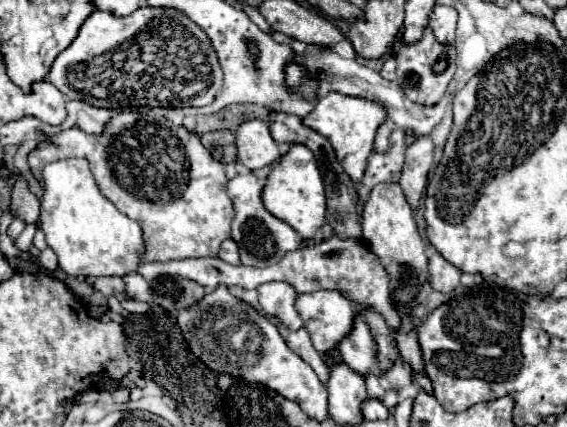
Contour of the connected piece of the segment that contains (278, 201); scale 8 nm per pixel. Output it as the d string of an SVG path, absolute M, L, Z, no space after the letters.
M291 143L289 151L277 163L273 163L261 199L271 215L289 223L301 237L309 239L315 235L325 221L325 189L313 151L307 145Z

